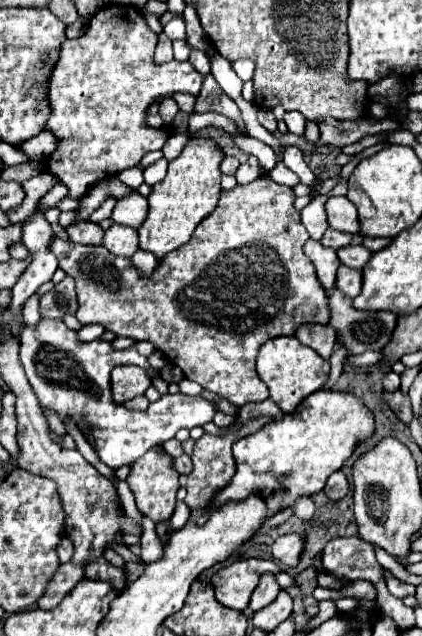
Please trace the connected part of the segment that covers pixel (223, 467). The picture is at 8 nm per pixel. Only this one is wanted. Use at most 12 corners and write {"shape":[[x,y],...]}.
{"shape":[[275,417],[227,435],[205,433],[191,453],[185,503],[207,507],[235,475],[233,443]]}

